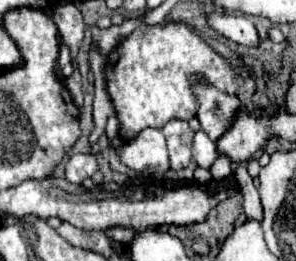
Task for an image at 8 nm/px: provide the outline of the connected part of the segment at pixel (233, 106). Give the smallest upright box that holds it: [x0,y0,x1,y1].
[191,74,243,140]

